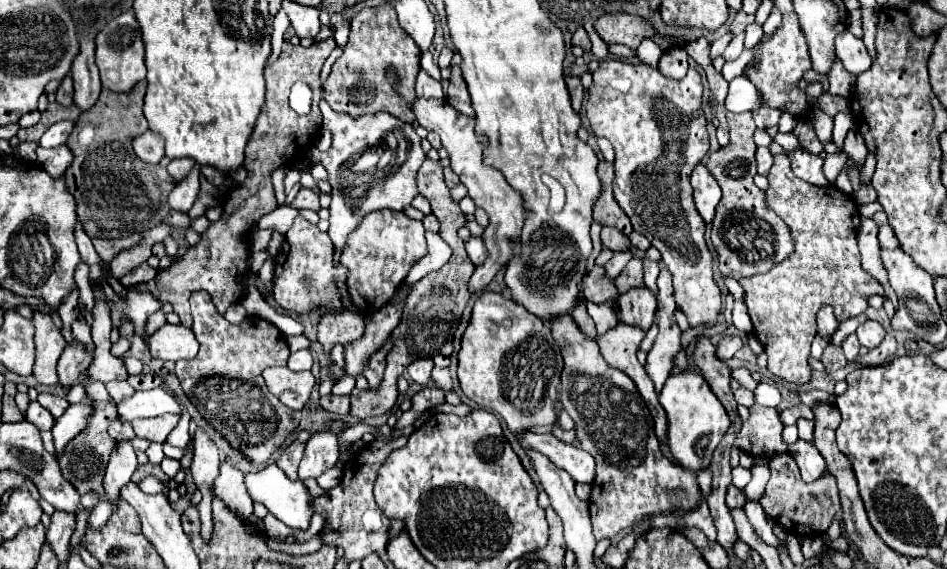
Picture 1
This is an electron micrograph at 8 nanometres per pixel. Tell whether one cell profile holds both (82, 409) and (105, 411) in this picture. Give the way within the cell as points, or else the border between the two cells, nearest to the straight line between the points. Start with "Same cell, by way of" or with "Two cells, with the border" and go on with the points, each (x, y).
Two cells, with the border (57, 455), (62, 454), (70, 440), (85, 429), (87, 421), (91, 418), (91, 403), (93, 401)

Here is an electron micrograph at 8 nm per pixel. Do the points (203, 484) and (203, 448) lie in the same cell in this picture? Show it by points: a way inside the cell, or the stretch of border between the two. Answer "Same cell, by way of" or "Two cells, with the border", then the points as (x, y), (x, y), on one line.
Same cell, by way of (203, 466)

